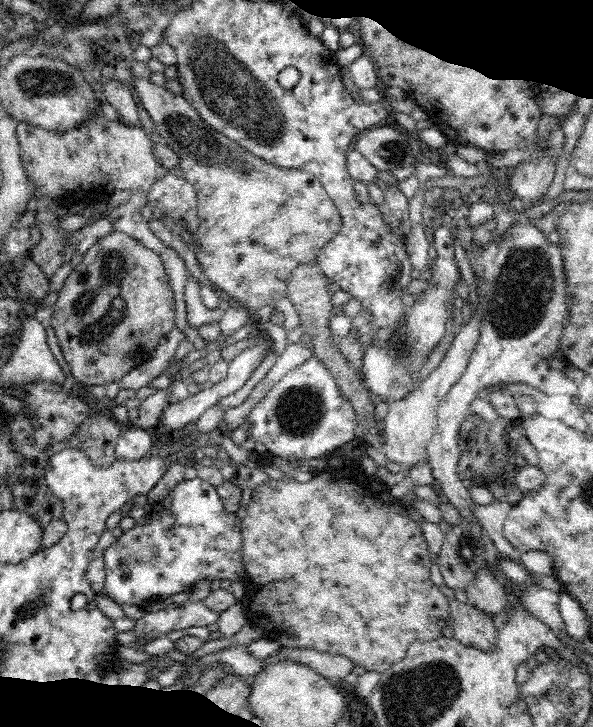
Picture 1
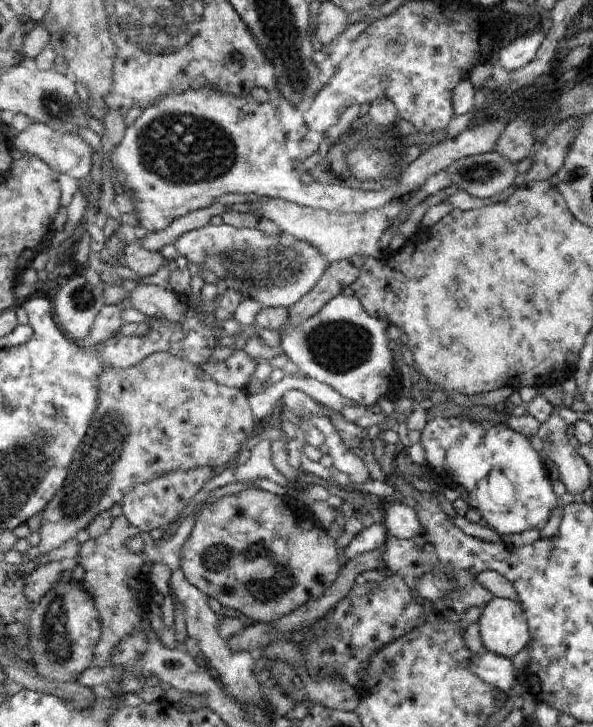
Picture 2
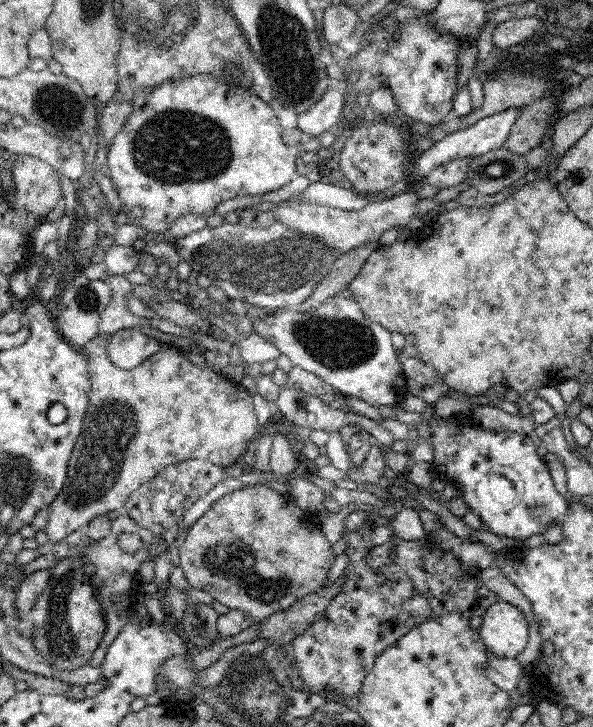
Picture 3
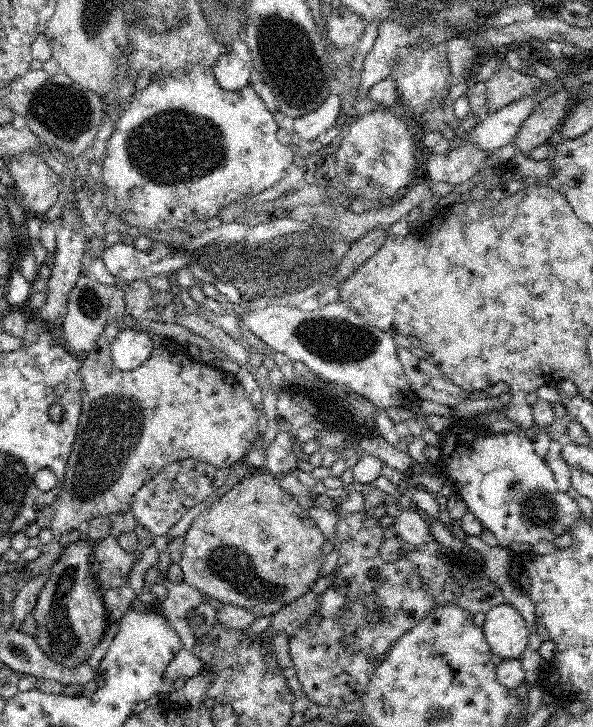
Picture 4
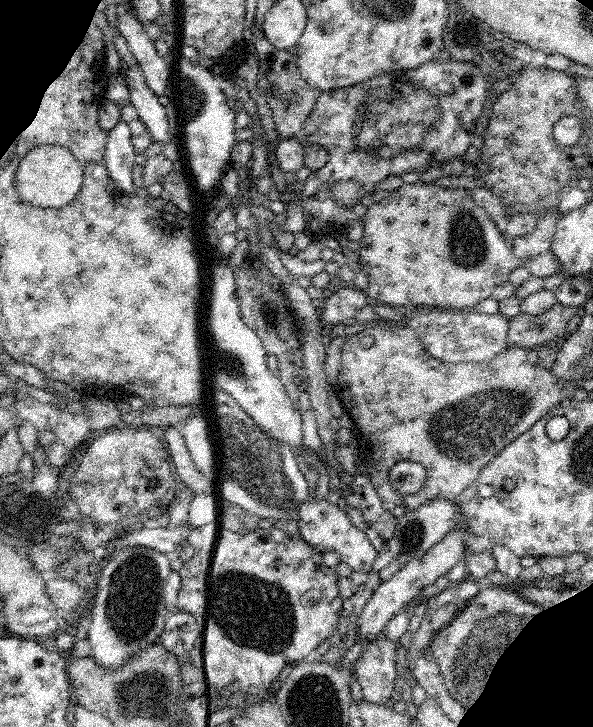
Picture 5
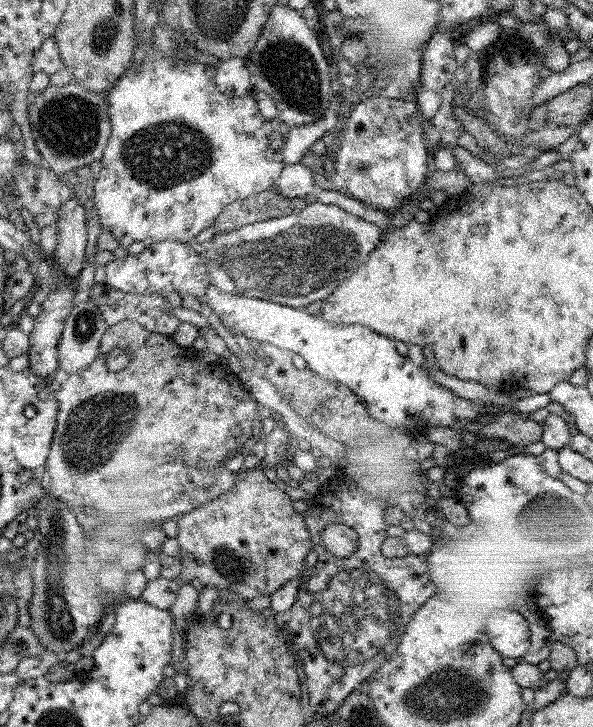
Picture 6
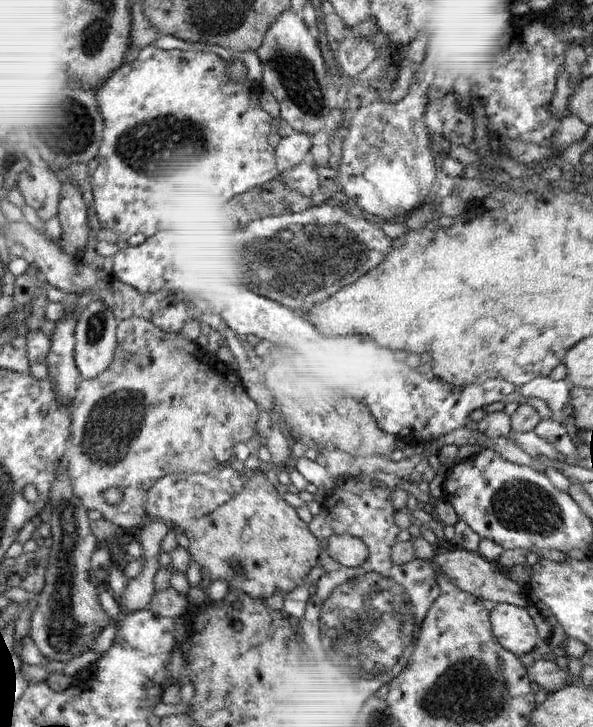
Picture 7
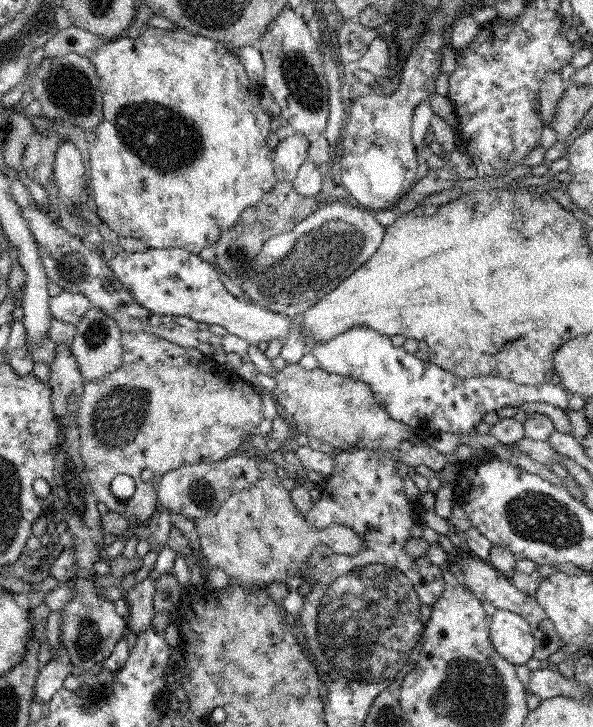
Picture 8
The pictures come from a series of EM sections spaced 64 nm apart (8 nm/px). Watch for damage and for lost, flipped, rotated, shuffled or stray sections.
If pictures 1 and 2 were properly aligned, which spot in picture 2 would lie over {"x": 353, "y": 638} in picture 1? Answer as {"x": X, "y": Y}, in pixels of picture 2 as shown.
{"x": 576, "y": 282}

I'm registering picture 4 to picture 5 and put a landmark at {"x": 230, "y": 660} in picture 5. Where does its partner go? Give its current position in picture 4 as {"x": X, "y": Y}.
{"x": 160, "y": 94}

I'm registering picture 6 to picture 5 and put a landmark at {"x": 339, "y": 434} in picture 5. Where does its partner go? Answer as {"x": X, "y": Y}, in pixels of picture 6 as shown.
{"x": 203, "y": 341}

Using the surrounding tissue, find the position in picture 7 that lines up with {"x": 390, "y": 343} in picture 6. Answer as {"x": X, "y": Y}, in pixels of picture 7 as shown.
{"x": 390, "y": 352}

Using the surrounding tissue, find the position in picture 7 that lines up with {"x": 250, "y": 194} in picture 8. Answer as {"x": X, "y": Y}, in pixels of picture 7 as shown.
{"x": 243, "y": 179}

